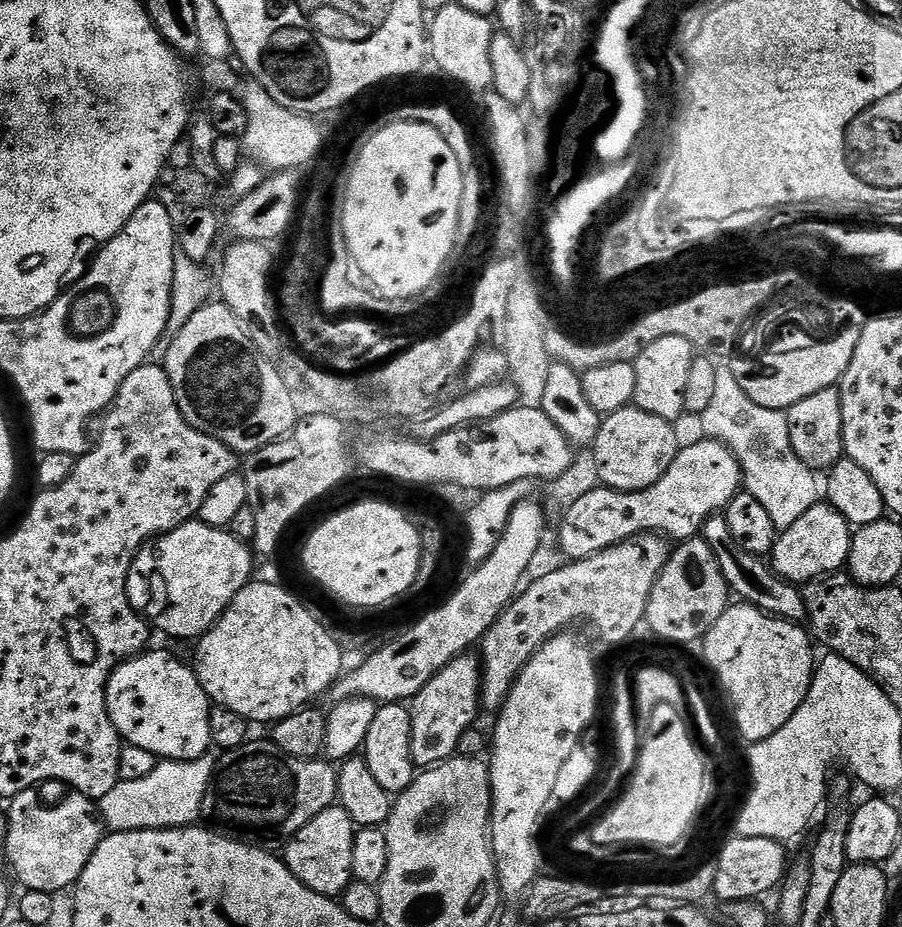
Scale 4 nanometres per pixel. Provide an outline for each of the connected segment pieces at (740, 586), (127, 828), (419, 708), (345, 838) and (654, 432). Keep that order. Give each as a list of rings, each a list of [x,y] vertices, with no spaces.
[[[713,514],[704,523],[702,539],[706,542],[706,546],[710,546],[710,550],[714,550],[714,558],[718,558],[718,566],[726,578],[729,589],[735,595],[737,592],[740,595],[737,597],[743,603],[752,604],[766,615],[775,616],[778,620],[807,621],[808,611],[803,591],[797,585],[783,580],[761,557],[742,550],[742,546],[738,546],[738,542],[734,542],[734,538],[730,534],[730,526],[726,526],[726,518],[722,514]]]
[[[211,755],[200,756],[197,760],[160,760],[145,776],[133,780],[122,778],[98,802],[100,819],[109,833],[137,832],[138,830],[158,830],[159,828],[186,828],[195,825],[204,811],[204,799],[212,781],[214,760]]]
[[[475,655],[456,656],[410,701],[412,737],[410,750],[416,766],[435,766],[457,755],[458,738],[477,723],[476,715],[482,712],[480,694],[480,661]]]
[[[339,806],[322,810],[302,830],[287,841],[282,852],[282,859],[293,874],[310,890],[323,896],[343,897],[344,891],[352,883],[352,863],[354,862],[354,838],[358,829],[353,824],[350,814]]]
[[[635,406],[607,413],[594,445],[599,483],[619,492],[641,492],[658,482],[658,478],[666,474],[670,462],[674,462],[678,451],[676,432],[672,428],[675,427],[669,421],[654,418],[654,414],[646,414],[646,410]]]

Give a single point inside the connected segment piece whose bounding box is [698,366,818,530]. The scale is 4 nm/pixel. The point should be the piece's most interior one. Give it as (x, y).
(759, 438)

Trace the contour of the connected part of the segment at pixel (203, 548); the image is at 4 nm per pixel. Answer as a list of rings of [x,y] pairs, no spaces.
[[[199,519],[180,524],[164,536],[157,536],[144,545],[134,558],[128,572],[128,600],[135,612],[140,613],[153,629],[165,637],[195,641],[211,630],[213,624],[230,606],[230,602],[253,579],[254,552],[245,541],[234,538],[231,531],[211,528]]]

